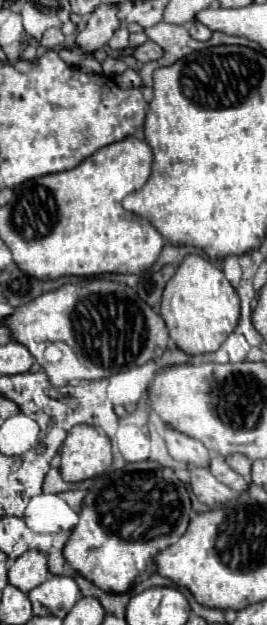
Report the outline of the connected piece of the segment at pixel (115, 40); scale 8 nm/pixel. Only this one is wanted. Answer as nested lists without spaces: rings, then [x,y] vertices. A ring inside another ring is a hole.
[[[121,26],[121,28],[113,34],[109,46],[123,50],[123,48],[127,48],[127,38],[129,38],[129,30],[127,30],[127,26]]]

